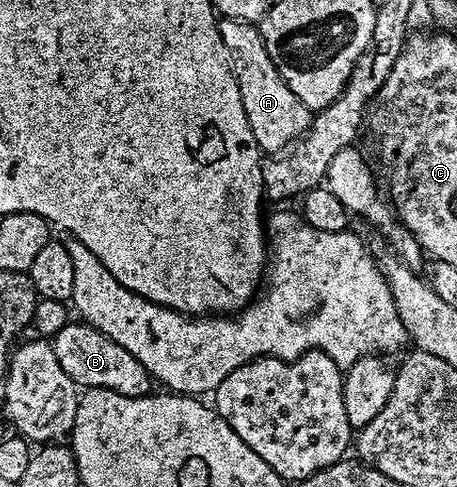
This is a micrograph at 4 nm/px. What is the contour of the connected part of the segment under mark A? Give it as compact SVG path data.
M221 18L219 24L222 41L232 62L232 72L238 81L238 93L242 93L242 109L246 109L246 121L250 121L250 129L254 132L254 141L258 141L261 152L283 152L308 132L314 113L294 97L294 89L286 85L282 73L278 73L274 61L270 61L266 41L262 41L257 24L226 18Z

